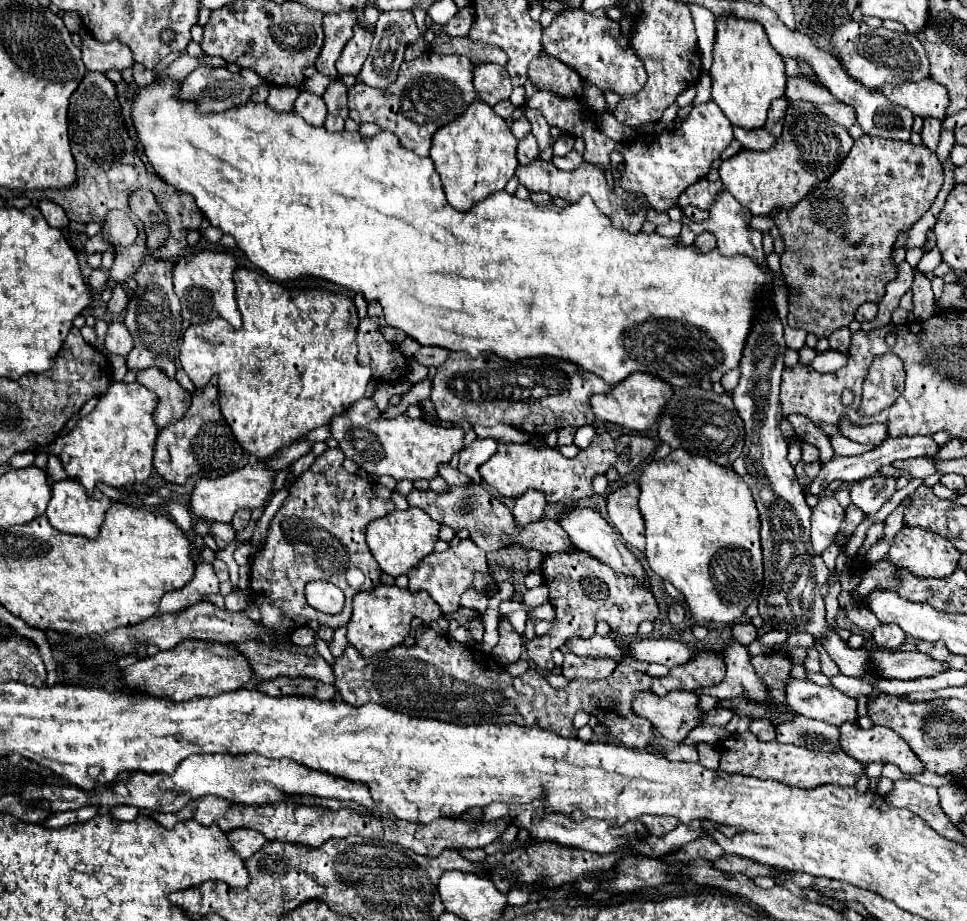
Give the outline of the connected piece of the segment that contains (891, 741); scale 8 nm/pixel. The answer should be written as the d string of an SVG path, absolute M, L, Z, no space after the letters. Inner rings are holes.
M851 723L841 724L841 748L845 754L853 756L861 764L871 762L891 762L897 764L907 774L923 772L917 756L893 730L883 726L873 726L871 730L855 728Z

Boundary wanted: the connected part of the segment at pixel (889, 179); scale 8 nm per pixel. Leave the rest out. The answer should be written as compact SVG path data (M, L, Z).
M861 136L859 140L855 140L841 168L837 168L837 172L829 180L825 180L825 184L821 184L817 192L801 200L801 204L797 204L793 212L777 212L773 220L785 242L781 272L789 288L793 288L787 316L789 326L823 338L843 326L849 326L861 304L879 304L885 296L887 282L897 278L897 266L891 256L897 236L905 228L911 228L929 210L941 190L941 184L943 168L935 152L931 152L927 146Z

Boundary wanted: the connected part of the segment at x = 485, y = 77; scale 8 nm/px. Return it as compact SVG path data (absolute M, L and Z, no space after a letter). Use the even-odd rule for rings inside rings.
M485 64L485 66L475 66L475 78L473 84L479 92L479 98L489 104L495 106L501 100L507 100L511 96L511 80L509 74L505 72L503 66L499 64Z

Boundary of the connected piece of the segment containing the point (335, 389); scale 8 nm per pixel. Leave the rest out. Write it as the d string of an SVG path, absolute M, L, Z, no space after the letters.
M245 268L235 272L235 288L243 326L237 330L223 320L191 324L183 334L179 362L195 388L205 388L205 382L217 374L221 414L233 430L235 440L257 460L267 460L281 448L307 436L313 428L325 426L335 416L341 416L349 404L361 400L371 380L371 368L359 366L355 358L359 318L349 296L281 286L265 274Z

